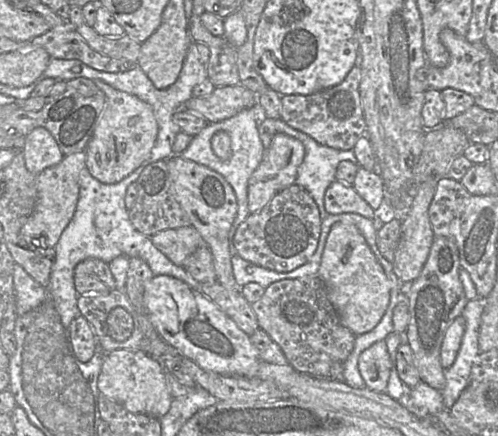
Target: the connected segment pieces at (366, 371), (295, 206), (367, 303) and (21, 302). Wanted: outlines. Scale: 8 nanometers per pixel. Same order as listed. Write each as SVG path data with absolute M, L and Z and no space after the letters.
M386 340L365 350L359 357L358 368L366 385L377 392L384 392L389 385L392 369Z
M296 184L277 193L259 212L250 213L232 238L233 254L275 272L290 272L315 253L323 215L309 192Z
M337 223L330 230L321 256L317 276L323 281L327 297L341 324L355 336L373 330L386 313L390 301L390 282L365 238L352 224Z
M16 263L13 270L13 286L18 316L38 308L46 298L46 289Z

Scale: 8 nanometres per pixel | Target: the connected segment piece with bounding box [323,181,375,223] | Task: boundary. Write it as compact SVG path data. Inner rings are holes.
M334 181L326 190L323 200L323 215L344 213L359 214L374 223L375 210L351 185Z

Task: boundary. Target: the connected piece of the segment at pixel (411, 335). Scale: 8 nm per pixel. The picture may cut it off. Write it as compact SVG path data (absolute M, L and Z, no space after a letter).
M435 237L433 244L431 246L428 258L422 268L422 271L419 275L419 277L413 282L413 286L410 292L410 297L409 297L409 320L408 320L408 326L407 329L405 331L405 336L406 336L406 340L407 340L407 344L410 346L412 352L413 352L413 358L414 358L414 364L419 372L421 381L424 382L425 384L429 385L430 387L442 391L446 385L445 382L445 368L441 365L441 359L440 359L440 354L441 354L441 346L445 337L445 333L447 331L447 329L449 328L449 326L452 324L452 322L460 315L462 315L463 310L465 308L465 306L467 305L467 303L470 300L475 300L476 298L472 298L469 299L466 296L465 290L464 290L464 286L460 280L460 275L459 275L459 271L460 271L460 264L459 264L459 257L458 257L458 252L457 252L457 248L454 244L454 242L452 240L449 240L446 237Z

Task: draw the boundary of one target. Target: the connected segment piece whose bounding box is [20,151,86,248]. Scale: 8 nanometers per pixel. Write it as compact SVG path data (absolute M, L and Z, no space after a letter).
M79 151L65 156L58 164L46 169L36 176L37 199L35 207L27 222L20 230L20 236L31 243L32 239L43 238L39 247L54 247L65 228L72 220L80 191L80 172L86 168L86 153Z

